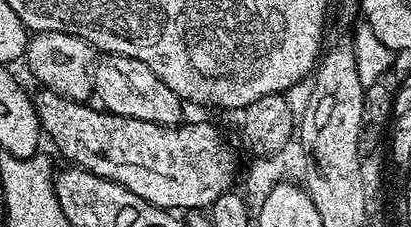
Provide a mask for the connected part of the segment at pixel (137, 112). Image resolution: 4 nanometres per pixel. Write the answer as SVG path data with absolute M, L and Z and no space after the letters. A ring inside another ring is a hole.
M104 53L93 66L93 94L100 98L102 109L117 116L129 116L137 120L149 120L153 124L162 126L177 126L184 121L183 109L185 103L182 98L165 84L141 60L133 60L124 54Z

